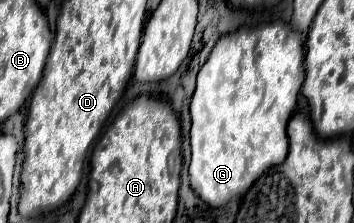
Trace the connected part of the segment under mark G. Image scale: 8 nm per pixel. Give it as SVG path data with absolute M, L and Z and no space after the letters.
M274 21L266 27L256 27L256 29L248 29L248 27L242 27L240 31L236 33L228 33L224 37L220 37L220 41L216 43L216 47L212 49L208 61L202 65L200 73L198 73L198 83L196 83L196 91L194 91L194 97L192 97L192 103L190 103L190 113L192 113L192 163L190 163L190 185L192 189L196 191L196 195L206 201L208 205L212 207L222 207L226 205L232 197L242 197L250 187L252 183L270 167L274 165L280 165L286 155L288 155L288 135L286 135L286 125L290 121L290 115L296 107L296 101L298 101L298 91L304 83L304 37L302 33L294 31L288 23L284 21Z

